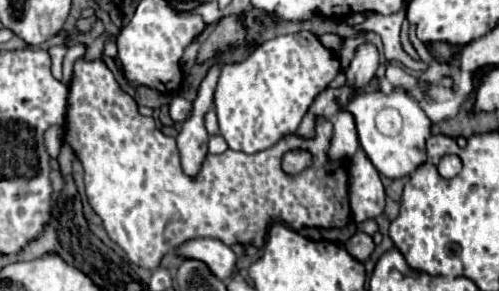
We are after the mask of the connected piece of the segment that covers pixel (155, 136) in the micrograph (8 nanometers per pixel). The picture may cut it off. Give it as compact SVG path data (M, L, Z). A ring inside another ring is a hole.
M78 59L74 65L74 79L68 95L66 125L66 141L84 167L86 195L94 213L102 219L108 237L124 249L128 261L142 269L156 269L164 253L174 249L174 245L182 245L184 241L196 237L214 237L230 247L234 243L262 247L266 241L268 225L274 221L280 221L296 231L300 231L302 227L346 227L352 221L348 197L348 159L330 159L328 149L332 141L332 121L328 119L316 119L314 137L292 133L282 137L274 147L254 155L230 149L222 155L208 153L198 175L188 177L180 167L180 151L176 147L176 139L166 137L162 131L158 131L152 117L142 117L136 111L136 101L120 89L112 71L102 61L86 63L84 59ZM296 147L310 151L314 157L314 165L310 165L300 175L290 177L282 171L280 159L284 151Z

